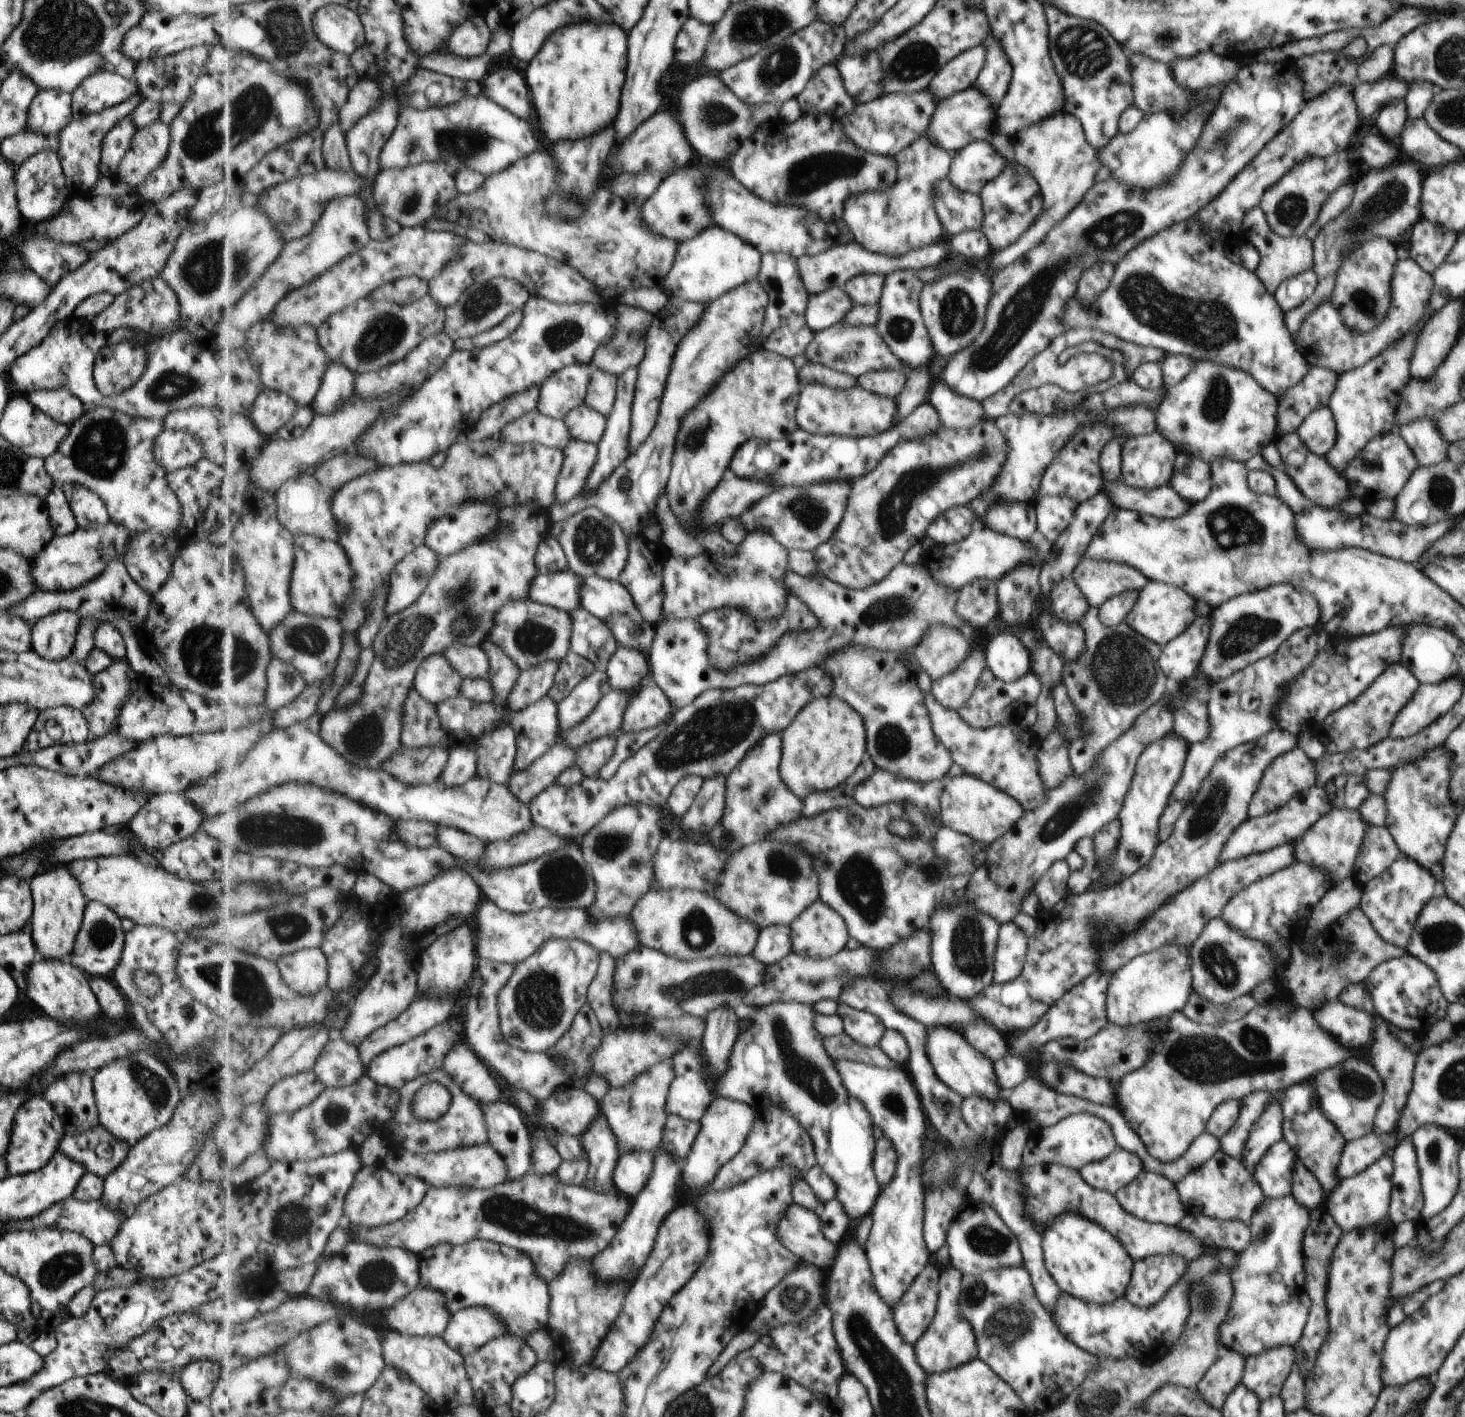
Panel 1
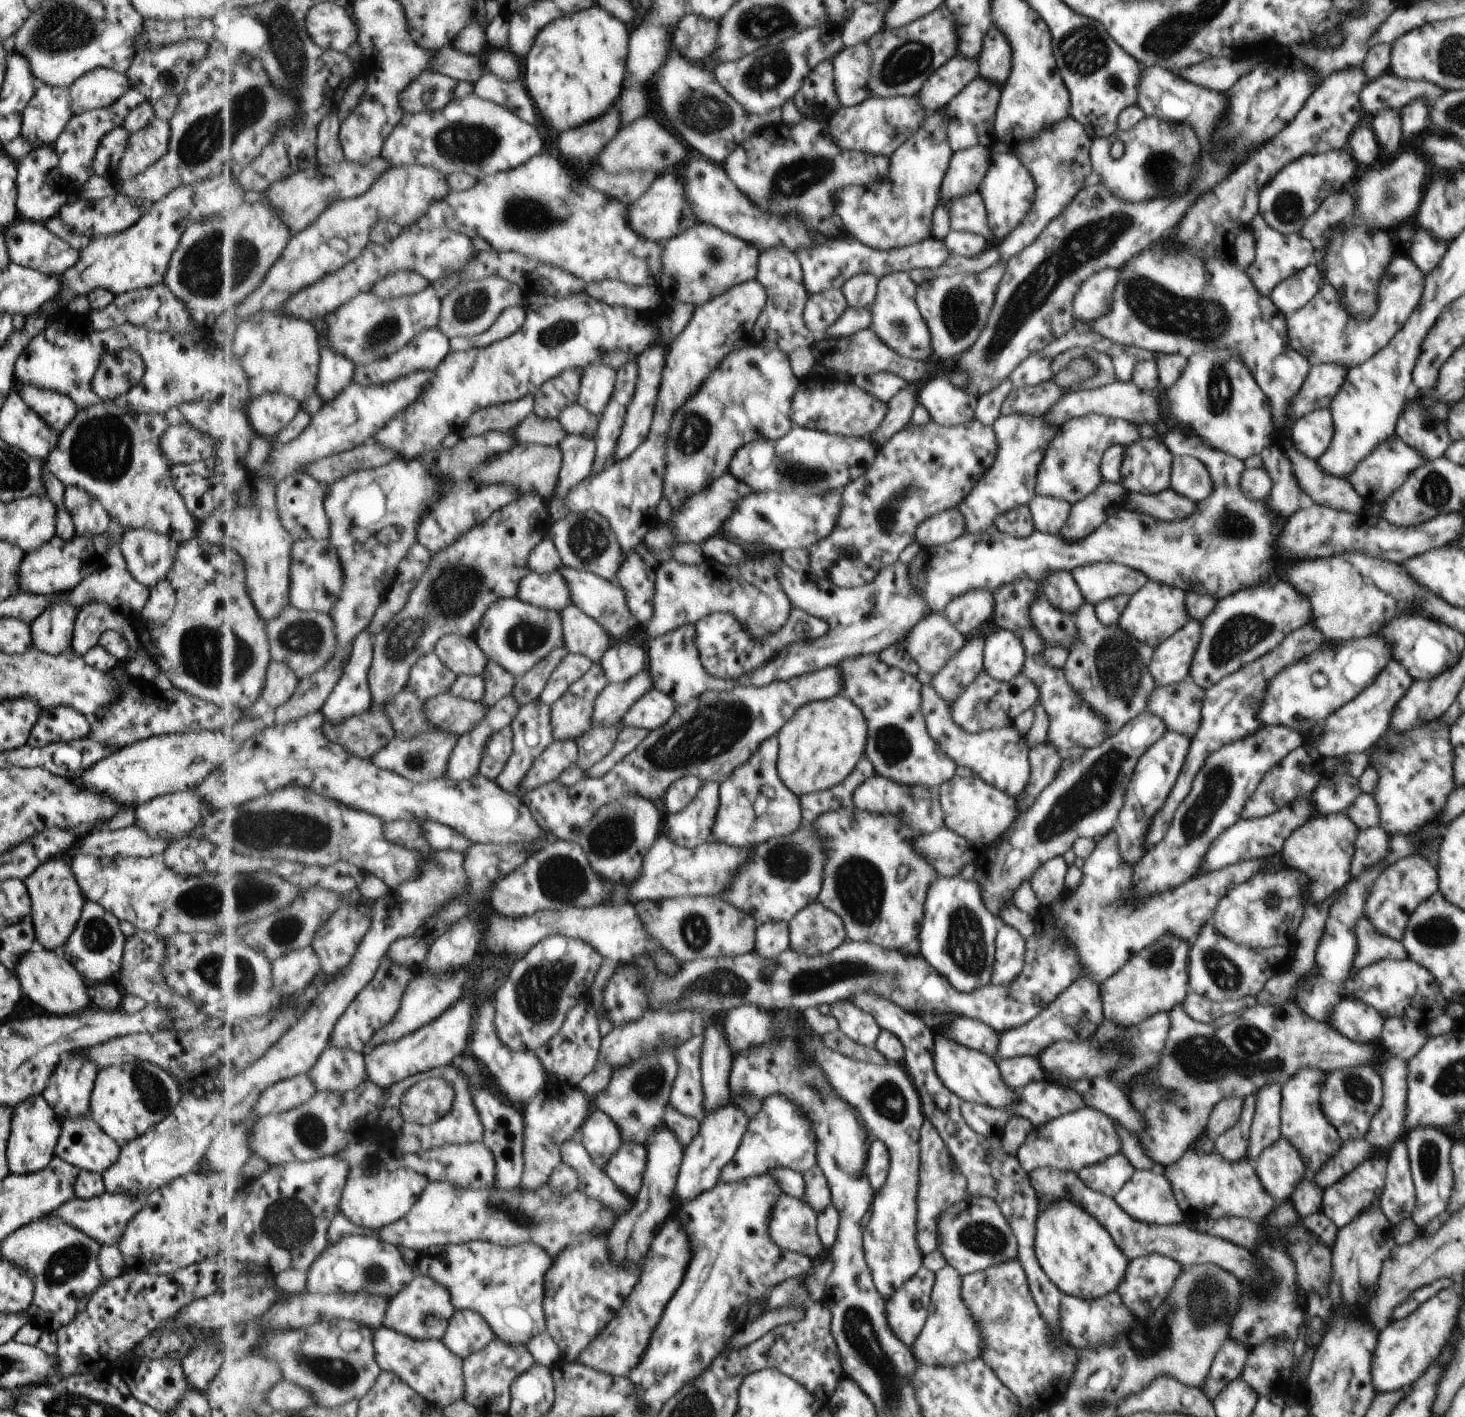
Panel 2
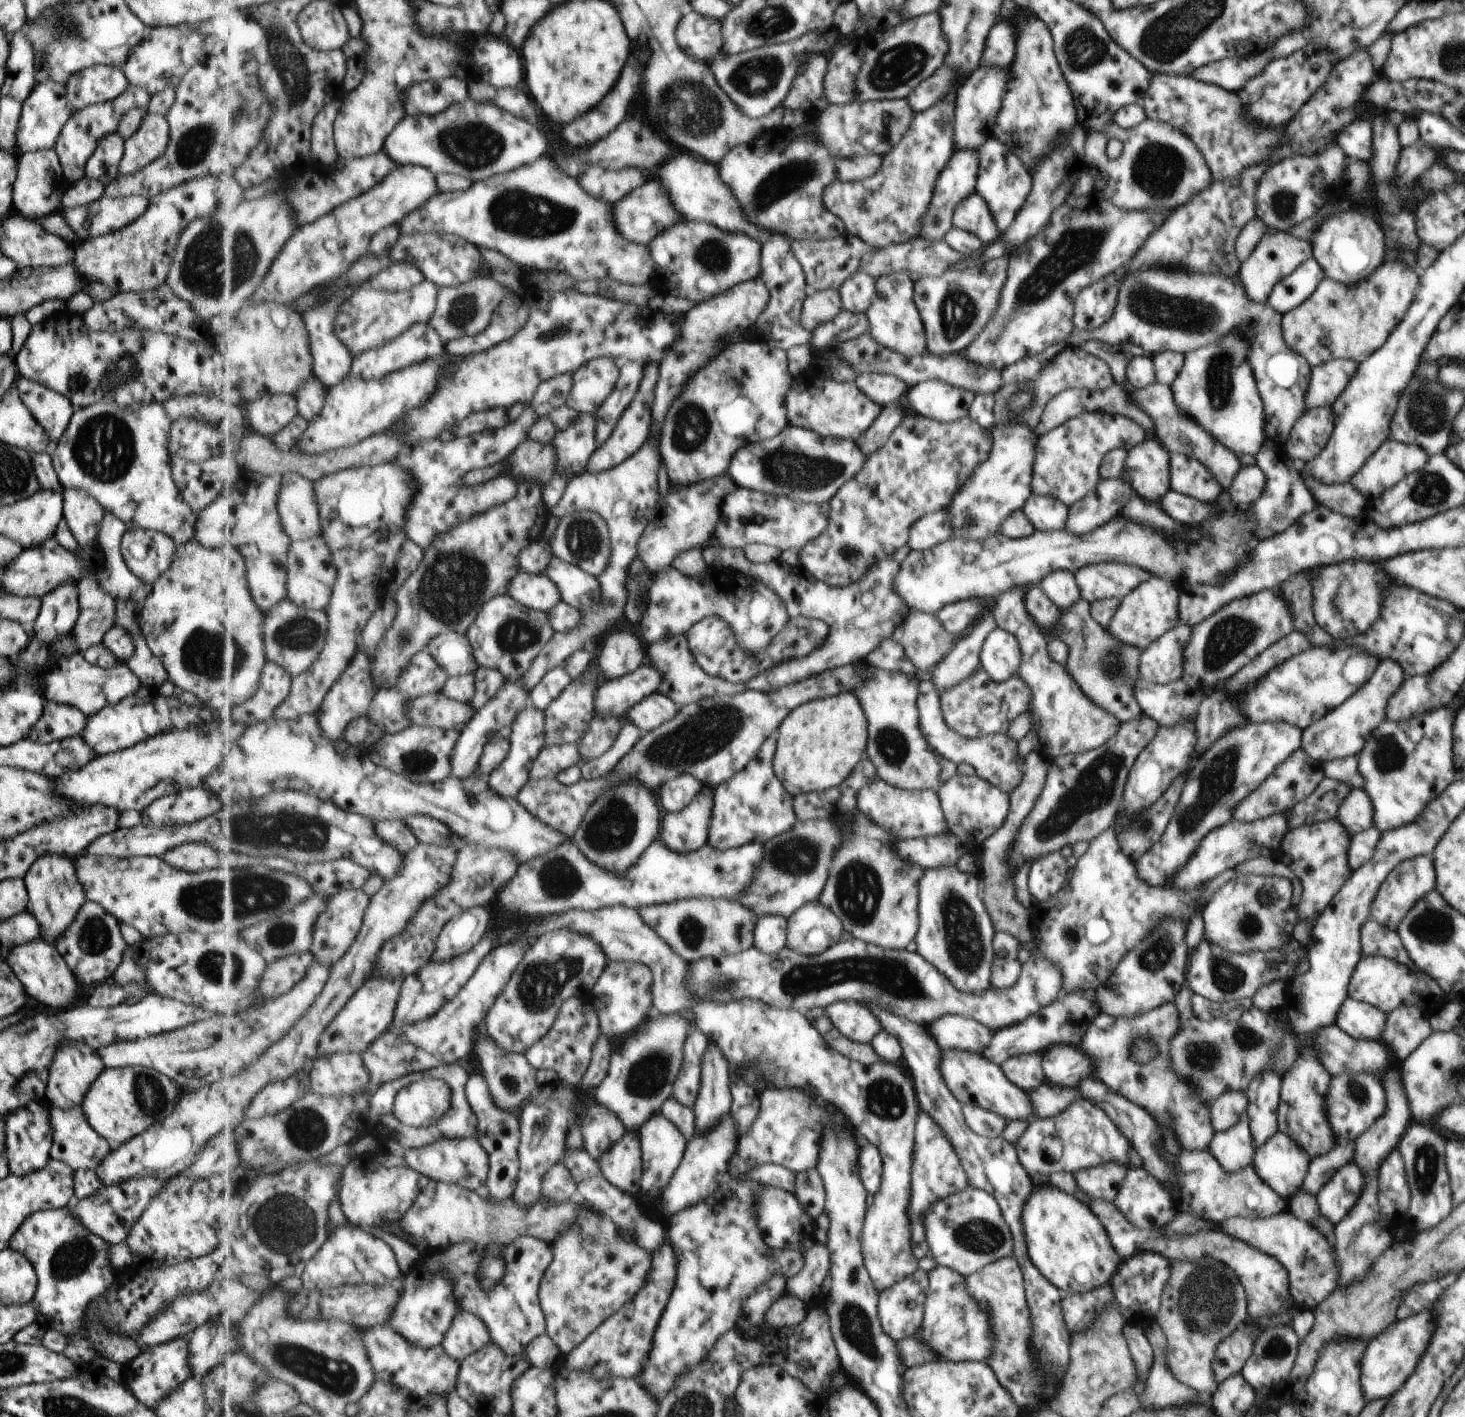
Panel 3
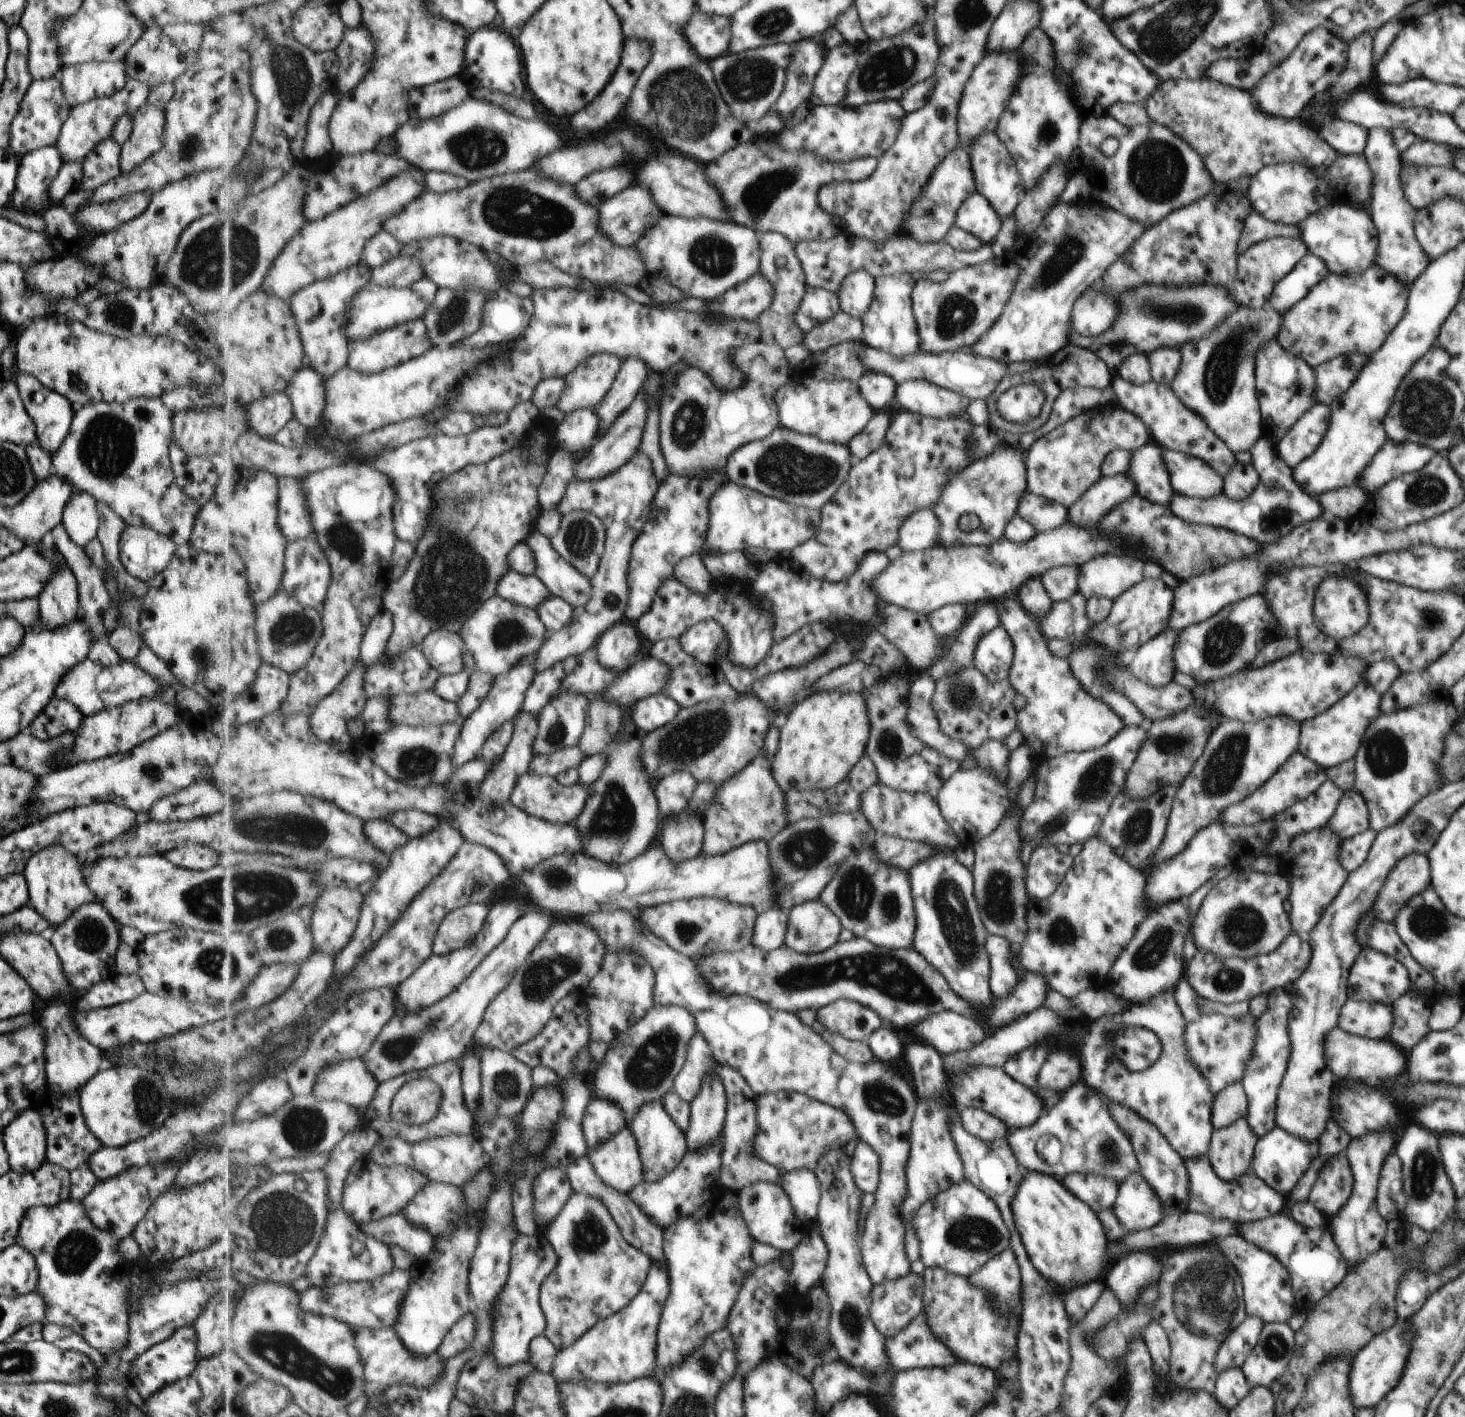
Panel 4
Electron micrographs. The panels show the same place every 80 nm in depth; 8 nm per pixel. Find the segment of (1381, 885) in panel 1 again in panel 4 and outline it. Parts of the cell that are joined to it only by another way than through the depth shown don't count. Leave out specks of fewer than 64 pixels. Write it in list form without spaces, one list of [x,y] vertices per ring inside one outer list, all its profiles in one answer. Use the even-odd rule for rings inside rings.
[[[1408,854],[1383,881],[1371,905],[1375,920],[1391,923],[1411,897],[1430,888],[1430,861],[1426,855]]]

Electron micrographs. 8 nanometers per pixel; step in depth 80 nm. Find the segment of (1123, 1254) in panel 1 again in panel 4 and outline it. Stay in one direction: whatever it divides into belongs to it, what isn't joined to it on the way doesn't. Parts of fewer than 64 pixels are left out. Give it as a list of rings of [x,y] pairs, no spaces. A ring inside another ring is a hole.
[[[1035,1171],[1027,1172],[1019,1183],[1017,1192],[1010,1203],[1014,1226],[1020,1236],[1021,1244],[1033,1268],[1062,1291],[1091,1284],[1105,1277],[1114,1259],[1107,1252],[1107,1238],[1098,1215],[1061,1182],[1049,1175]]]

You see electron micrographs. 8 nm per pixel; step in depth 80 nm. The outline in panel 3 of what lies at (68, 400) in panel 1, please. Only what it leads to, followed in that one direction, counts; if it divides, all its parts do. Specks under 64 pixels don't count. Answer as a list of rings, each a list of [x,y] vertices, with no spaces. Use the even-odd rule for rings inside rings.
[[[20,377],[16,389],[23,406],[42,426],[48,440],[57,442],[69,425],[74,409],[62,394]]]

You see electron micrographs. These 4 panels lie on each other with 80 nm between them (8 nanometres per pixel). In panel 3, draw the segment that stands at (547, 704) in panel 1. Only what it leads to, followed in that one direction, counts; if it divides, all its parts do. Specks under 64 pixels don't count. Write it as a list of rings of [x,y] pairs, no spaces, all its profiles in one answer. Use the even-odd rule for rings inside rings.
[[[529,705],[515,717],[512,724],[511,750],[502,765],[488,778],[491,788],[504,797],[518,797],[521,789],[529,782],[530,770],[546,746],[546,712]]]

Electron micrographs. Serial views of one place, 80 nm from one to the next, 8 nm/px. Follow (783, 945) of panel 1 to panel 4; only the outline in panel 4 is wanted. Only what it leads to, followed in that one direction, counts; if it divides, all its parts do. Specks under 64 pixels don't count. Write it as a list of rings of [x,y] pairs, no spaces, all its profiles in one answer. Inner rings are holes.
[[[771,908],[758,915],[753,944],[766,951],[774,951],[786,944],[789,912]]]

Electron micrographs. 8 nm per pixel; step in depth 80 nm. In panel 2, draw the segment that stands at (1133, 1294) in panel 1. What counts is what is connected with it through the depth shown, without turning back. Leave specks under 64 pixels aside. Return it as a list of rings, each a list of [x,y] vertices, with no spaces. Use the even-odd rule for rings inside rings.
[[[1153,1253],[1129,1260],[1126,1266],[1125,1277],[1122,1278],[1116,1293],[1120,1301],[1136,1316],[1139,1322],[1147,1324],[1153,1311],[1164,1302],[1175,1279],[1183,1268],[1172,1258]]]

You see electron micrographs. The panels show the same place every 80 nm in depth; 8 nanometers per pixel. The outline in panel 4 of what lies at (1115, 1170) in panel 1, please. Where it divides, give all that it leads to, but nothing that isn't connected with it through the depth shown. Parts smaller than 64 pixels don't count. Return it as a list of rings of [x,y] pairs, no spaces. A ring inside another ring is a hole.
[[[1069,1173],[1061,1183],[1071,1194],[1082,1199],[1092,1211],[1109,1209],[1117,1198],[1119,1183],[1097,1173]]]

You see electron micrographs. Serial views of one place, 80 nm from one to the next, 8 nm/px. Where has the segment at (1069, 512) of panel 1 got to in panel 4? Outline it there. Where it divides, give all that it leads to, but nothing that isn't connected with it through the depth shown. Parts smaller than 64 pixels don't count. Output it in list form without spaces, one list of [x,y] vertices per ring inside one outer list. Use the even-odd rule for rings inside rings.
[[[1025,492],[1019,501],[1017,513],[1035,532],[1051,530],[1069,521],[1069,510],[1062,503],[1030,492]]]

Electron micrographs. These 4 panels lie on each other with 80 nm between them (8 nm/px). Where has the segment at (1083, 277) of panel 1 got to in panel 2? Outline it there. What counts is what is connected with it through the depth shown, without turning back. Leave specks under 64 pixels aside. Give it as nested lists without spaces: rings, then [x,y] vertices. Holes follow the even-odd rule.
[[[1116,269],[1098,270],[1082,282],[1073,298],[1073,318],[1092,321],[1107,312],[1114,286],[1118,282]]]

